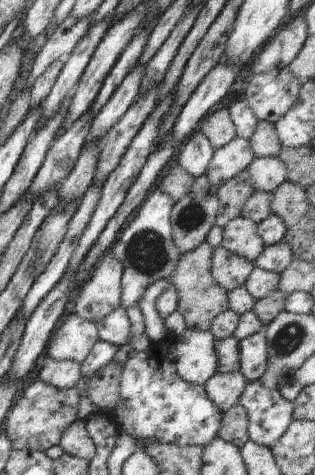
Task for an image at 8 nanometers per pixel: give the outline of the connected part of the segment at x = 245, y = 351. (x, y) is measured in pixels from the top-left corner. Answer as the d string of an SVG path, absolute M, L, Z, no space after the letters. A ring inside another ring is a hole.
M266 332L247 337L239 342L240 373L250 381L259 381L268 367Z

